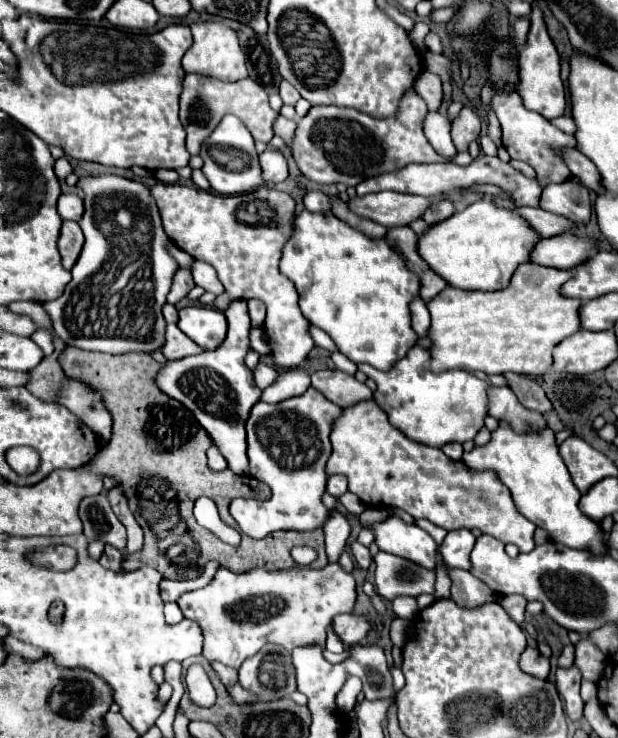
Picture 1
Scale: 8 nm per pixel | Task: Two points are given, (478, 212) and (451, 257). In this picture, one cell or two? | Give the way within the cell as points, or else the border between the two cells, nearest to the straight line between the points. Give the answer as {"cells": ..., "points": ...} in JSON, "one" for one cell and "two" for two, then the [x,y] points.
{"cells":"one","points":[[467,235]]}

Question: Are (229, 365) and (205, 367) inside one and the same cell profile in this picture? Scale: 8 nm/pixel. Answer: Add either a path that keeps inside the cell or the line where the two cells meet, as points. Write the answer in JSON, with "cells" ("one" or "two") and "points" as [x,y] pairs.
{"cells":"one","points":[[217,363]]}

